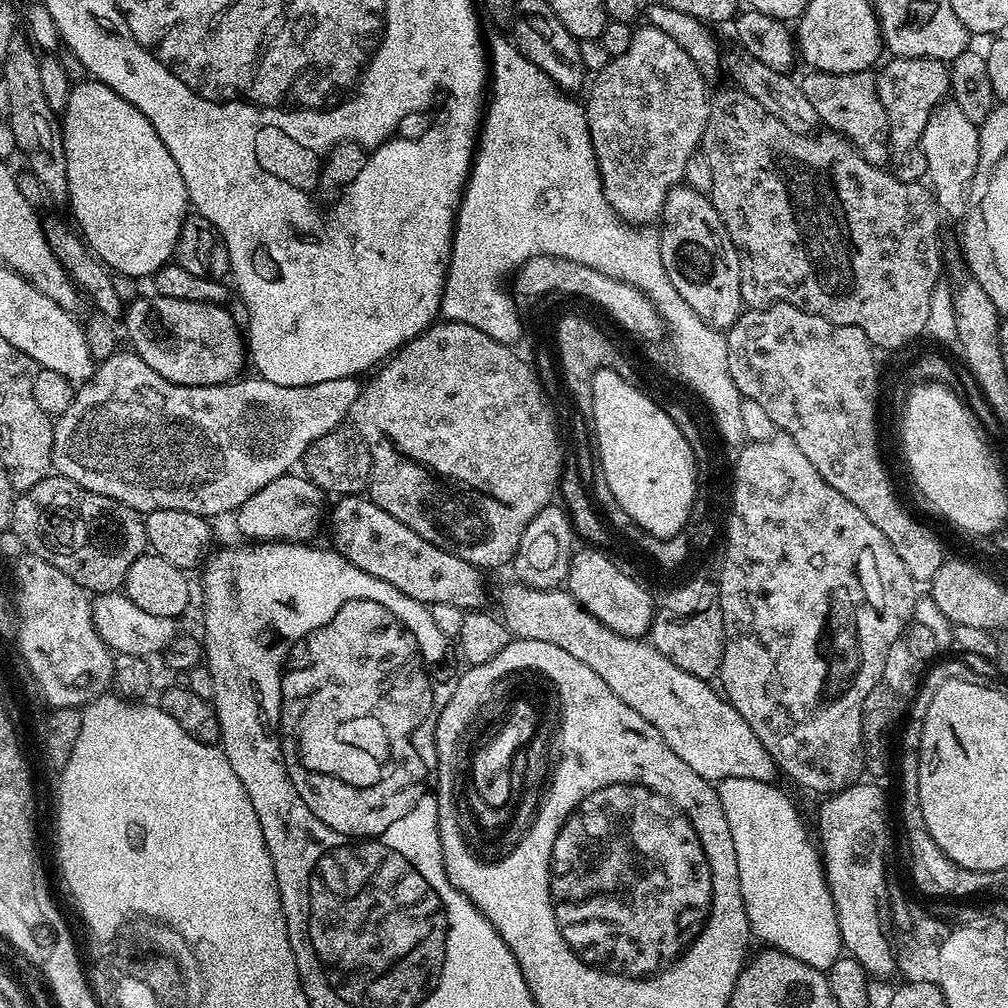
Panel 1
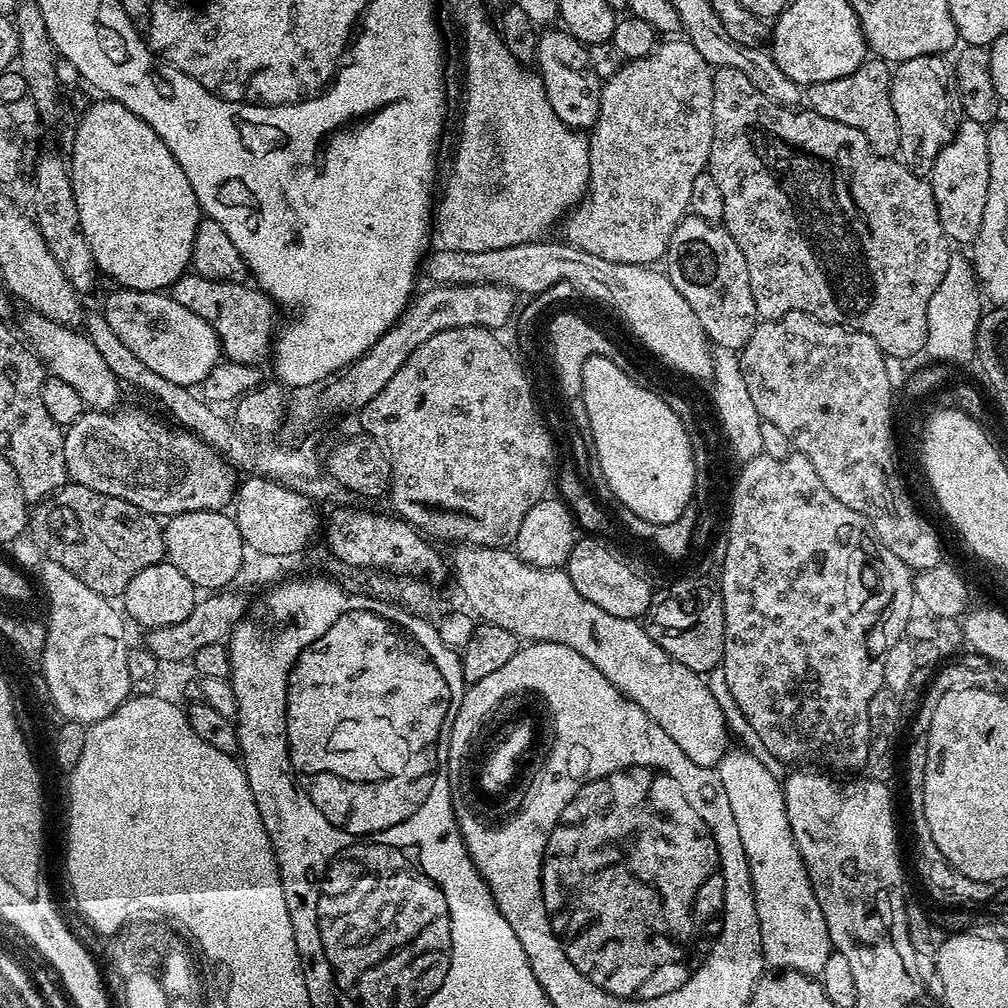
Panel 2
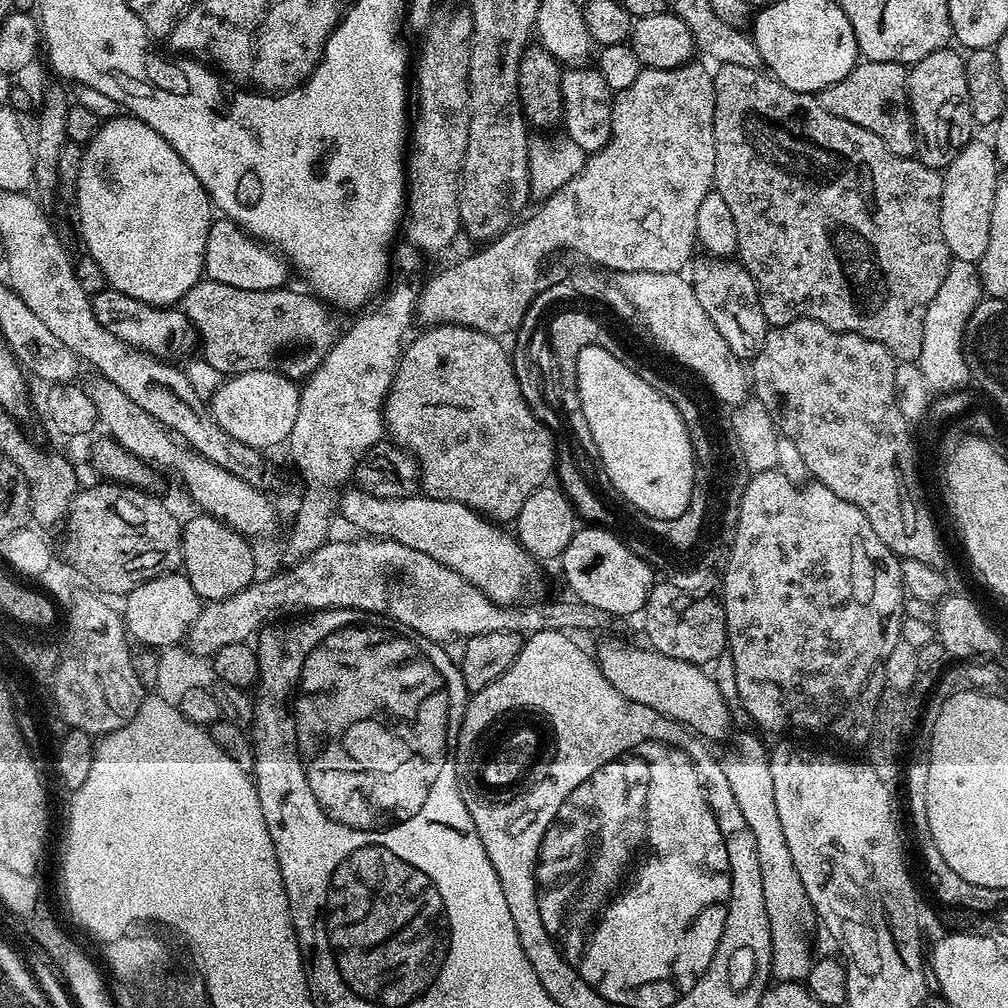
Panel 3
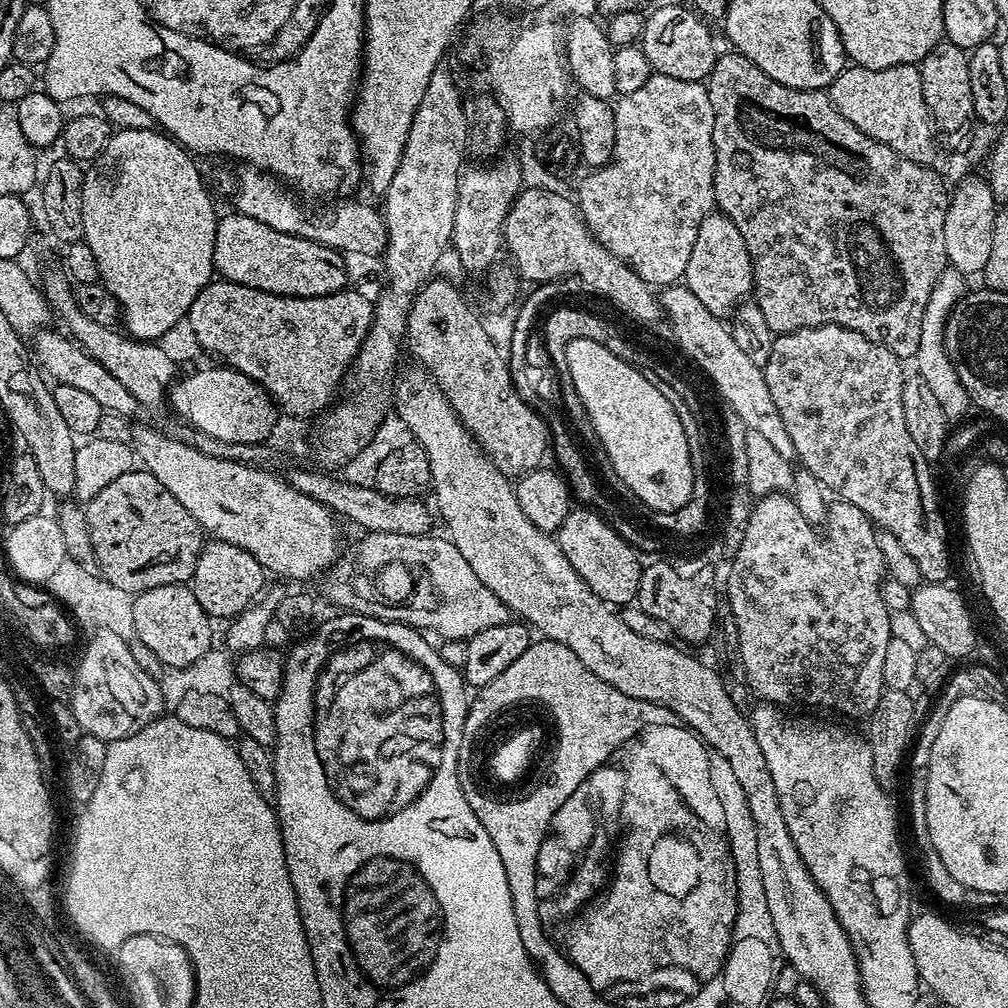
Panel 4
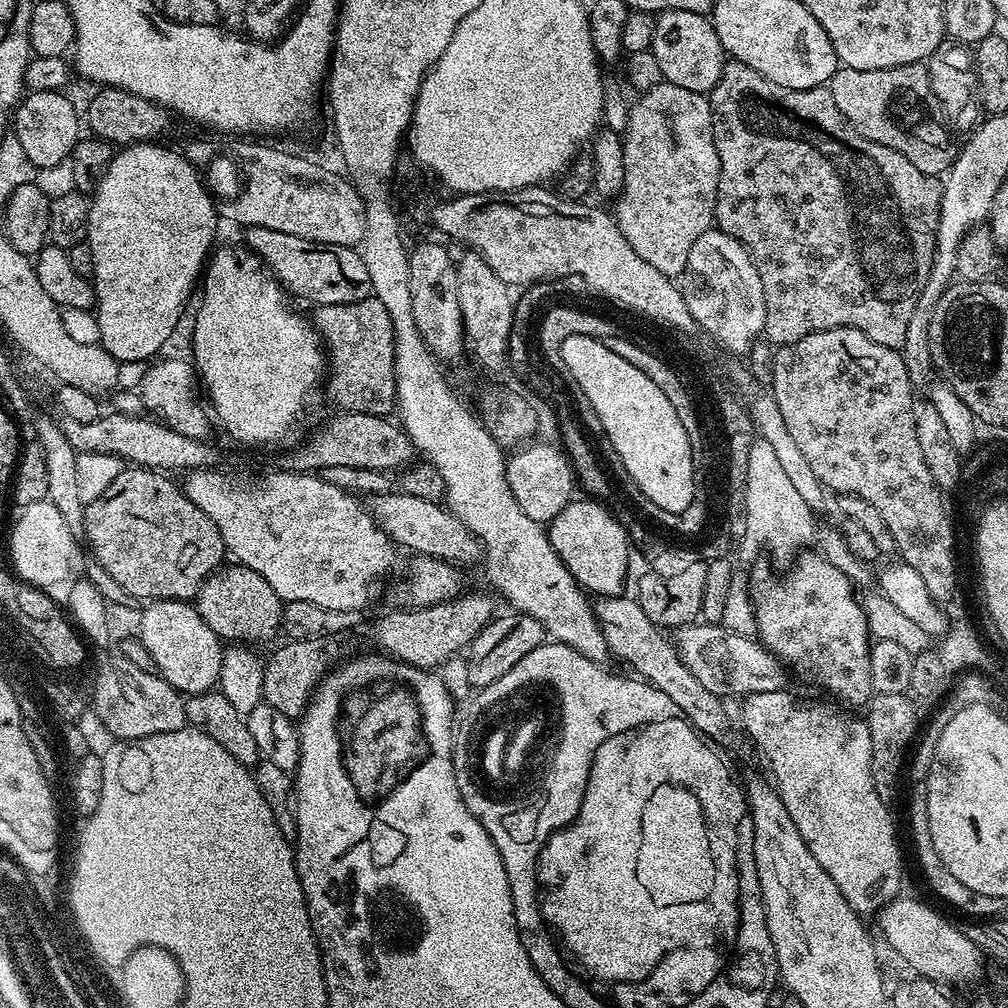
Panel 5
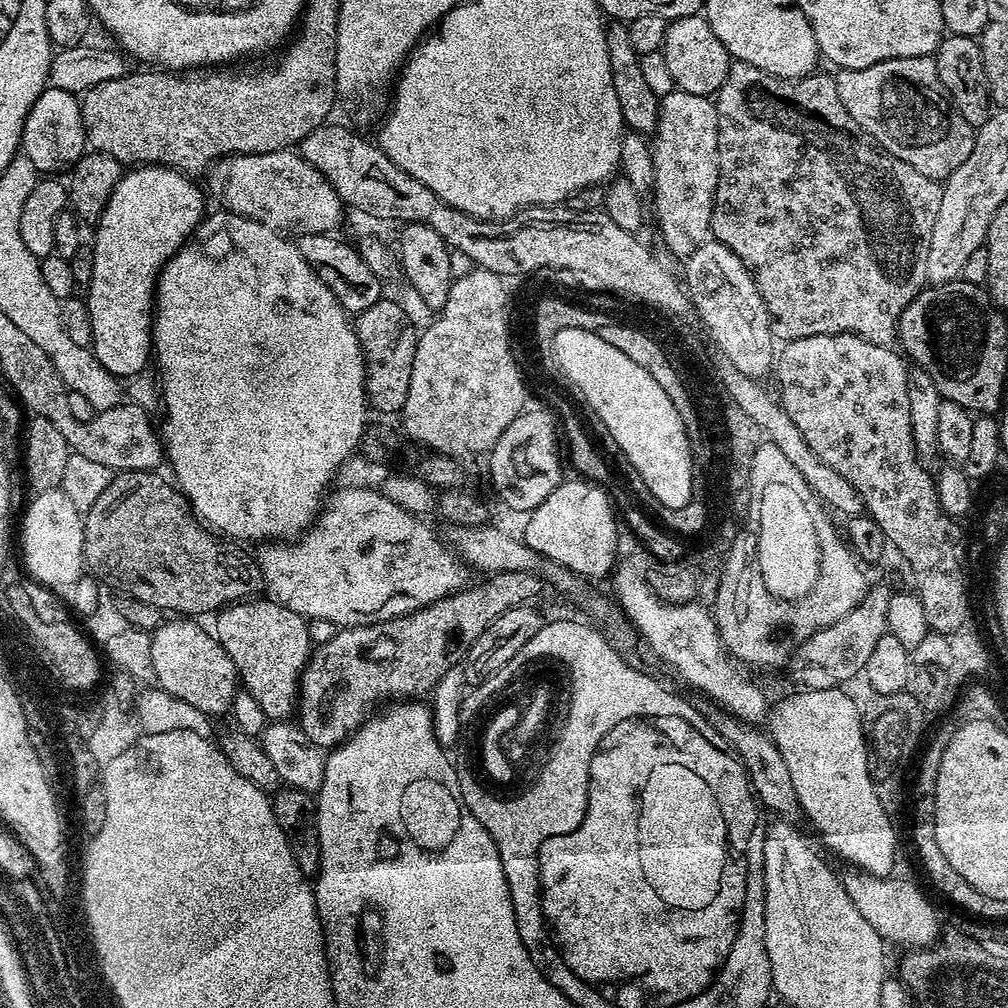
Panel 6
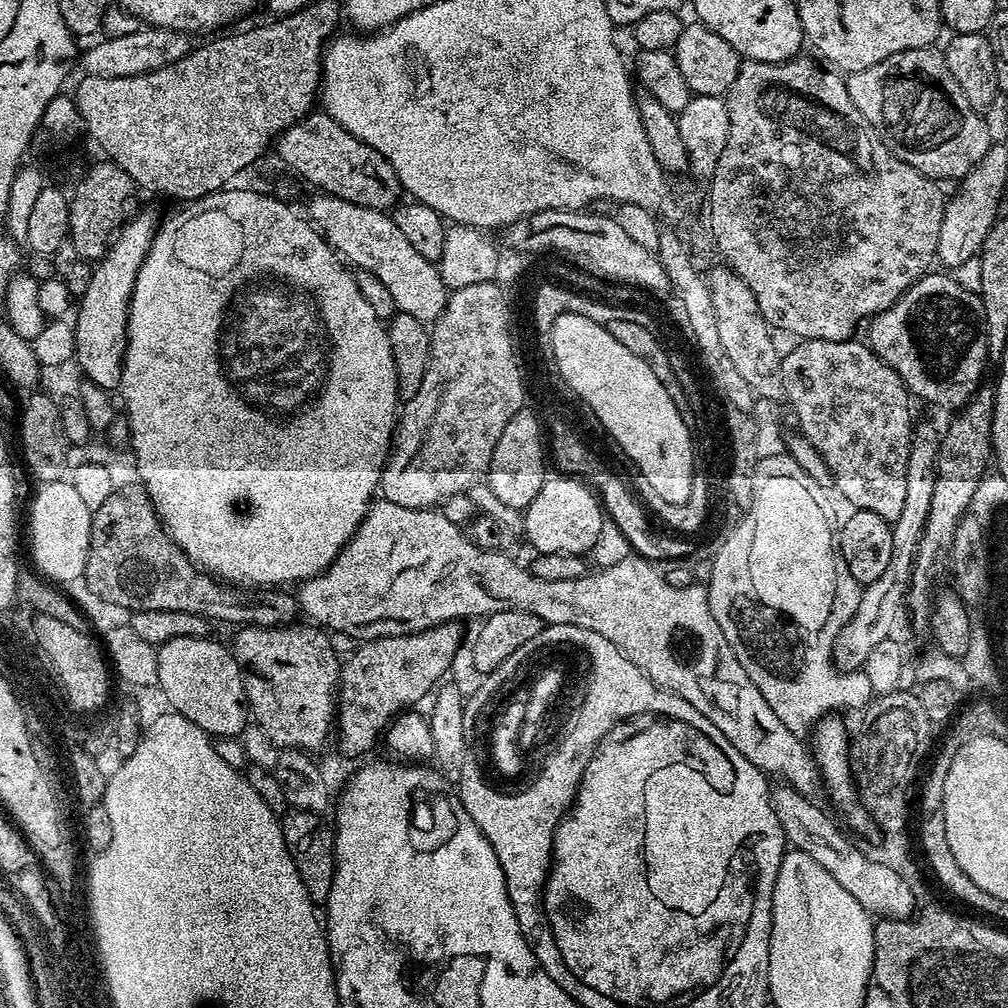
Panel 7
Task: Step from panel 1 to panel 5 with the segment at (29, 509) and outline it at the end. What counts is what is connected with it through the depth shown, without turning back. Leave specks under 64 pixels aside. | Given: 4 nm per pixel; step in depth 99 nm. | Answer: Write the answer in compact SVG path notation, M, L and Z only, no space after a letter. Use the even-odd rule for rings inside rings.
M128 466L100 500L85 507L86 544L92 547L91 555L136 602L195 601L204 579L226 560L218 526L172 480L159 470Z

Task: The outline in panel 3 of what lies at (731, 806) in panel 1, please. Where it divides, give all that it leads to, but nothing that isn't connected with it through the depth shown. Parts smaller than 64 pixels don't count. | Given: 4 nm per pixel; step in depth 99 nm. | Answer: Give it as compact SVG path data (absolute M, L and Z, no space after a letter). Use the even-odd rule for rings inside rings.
M755 731L744 732L741 734L736 749L729 754L728 757L723 757L722 763L726 770L726 778L730 782L730 790L734 793L734 798L738 801L738 810L742 810L742 818L746 818L746 826L750 826L750 830L754 830L754 842L758 842L758 862L762 862L762 890L766 894L766 914L770 918L770 938L772 939L772 974L777 981L780 982L804 982L807 981L810 974L810 966L814 959L812 948L808 945L808 940L804 937L804 919L810 916L810 905L806 898L806 890L802 886L802 878L798 878L798 870L794 870L794 858L790 858L790 846L786 846L786 834L782 834L782 822L778 819L778 806L774 804L774 778L770 778L770 762L768 761L770 752L764 744L755 736Z

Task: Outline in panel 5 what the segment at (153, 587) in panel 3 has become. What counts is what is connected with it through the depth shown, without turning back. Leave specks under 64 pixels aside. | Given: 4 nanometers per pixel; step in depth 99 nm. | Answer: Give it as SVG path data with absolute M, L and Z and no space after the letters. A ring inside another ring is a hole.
M154 600L147 605L148 608L140 616L140 632L138 638L146 646L146 650L150 650L150 658L154 658L156 663L155 671L162 677L170 686L174 686L177 692L187 694L189 697L198 695L200 692L210 692L217 687L217 680L219 678L219 670L222 666L224 648L220 637L214 634L214 630L210 630L210 626L206 626L206 622L202 622L202 614L198 614L195 603L186 600Z

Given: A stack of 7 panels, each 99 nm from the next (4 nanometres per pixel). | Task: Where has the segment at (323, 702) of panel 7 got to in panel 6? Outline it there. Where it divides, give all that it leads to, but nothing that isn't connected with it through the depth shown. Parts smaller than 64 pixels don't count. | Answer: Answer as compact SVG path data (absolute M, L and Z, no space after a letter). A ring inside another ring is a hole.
M249 598L219 609L214 616L216 619L214 635L222 650L226 650L226 654L234 662L236 675L243 691L250 693L254 702L258 702L262 714L267 716L269 721L287 721L298 704L300 673L303 672L308 657L314 651L312 636L308 633L310 624L305 617L294 614L294 610L282 606L278 601L271 598L260 599Z

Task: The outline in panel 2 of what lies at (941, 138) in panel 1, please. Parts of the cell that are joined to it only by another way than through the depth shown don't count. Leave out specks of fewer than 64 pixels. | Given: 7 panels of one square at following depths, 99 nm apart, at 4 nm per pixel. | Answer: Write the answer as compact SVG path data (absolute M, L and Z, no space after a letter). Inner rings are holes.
M967 118L960 121L954 138L944 145L930 173L938 218L949 241L971 245L982 230L982 214L986 214L986 198L990 186L989 129Z

